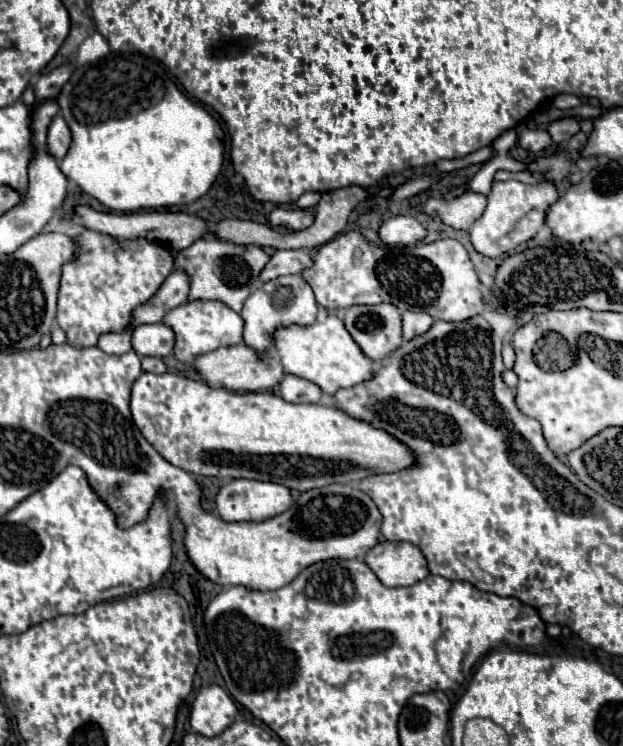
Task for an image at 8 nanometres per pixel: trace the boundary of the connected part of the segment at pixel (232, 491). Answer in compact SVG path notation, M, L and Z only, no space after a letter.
M234 479L216 495L216 509L224 521L264 521L284 513L292 505L292 495L286 485L256 479Z

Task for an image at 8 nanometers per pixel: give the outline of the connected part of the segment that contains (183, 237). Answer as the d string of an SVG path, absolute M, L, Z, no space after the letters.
M78 205L74 207L74 215L72 215L72 223L96 231L96 233L104 233L116 239L148 239L148 241L156 241L160 245L164 245L168 251L178 253L180 249L186 249L188 245L192 245L196 239L200 239L204 233L208 233L208 225L192 215L186 213L160 213L160 211L146 211L146 213L102 213L96 211L88 205Z

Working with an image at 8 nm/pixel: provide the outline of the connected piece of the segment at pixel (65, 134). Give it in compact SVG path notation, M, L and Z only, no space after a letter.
M56 115L48 127L48 141L46 141L48 153L52 157L56 157L58 161L66 155L68 147L70 147L70 129L64 123L62 115Z

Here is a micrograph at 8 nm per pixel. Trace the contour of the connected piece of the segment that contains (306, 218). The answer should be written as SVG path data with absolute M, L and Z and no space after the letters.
M274 207L270 213L270 225L272 227L288 227L292 231L302 231L310 227L314 221L312 211L302 211L302 209L280 209Z

